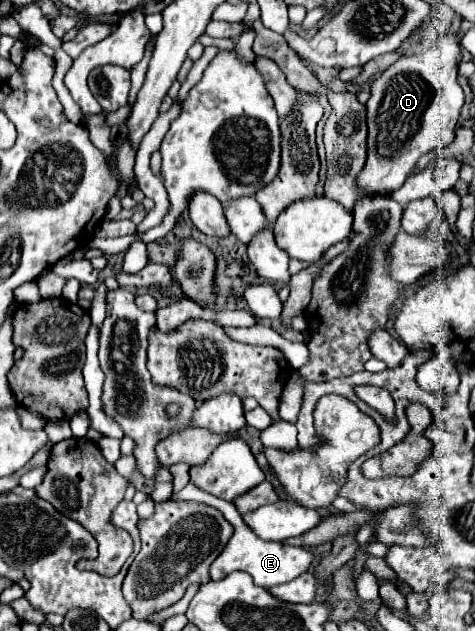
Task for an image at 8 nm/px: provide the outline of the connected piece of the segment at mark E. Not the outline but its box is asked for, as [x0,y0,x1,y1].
[171,484,313,588]

